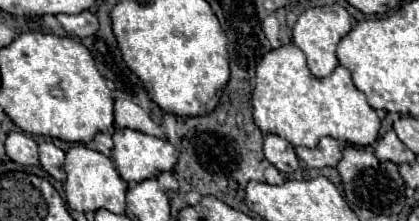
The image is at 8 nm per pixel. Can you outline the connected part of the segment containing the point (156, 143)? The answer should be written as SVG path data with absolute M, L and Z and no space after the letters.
M120 128L114 132L112 160L118 174L126 182L142 182L156 178L160 172L172 170L178 154L168 140L142 134L138 130Z

